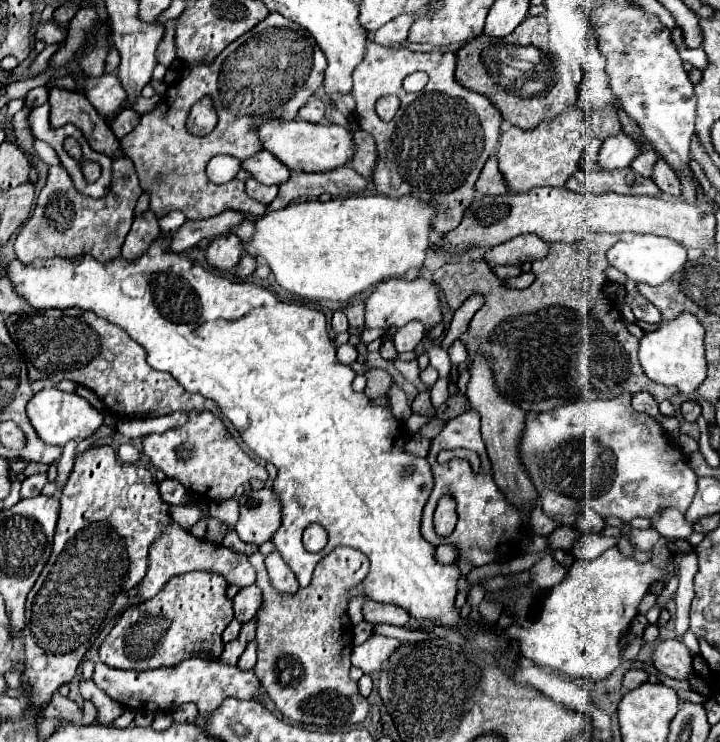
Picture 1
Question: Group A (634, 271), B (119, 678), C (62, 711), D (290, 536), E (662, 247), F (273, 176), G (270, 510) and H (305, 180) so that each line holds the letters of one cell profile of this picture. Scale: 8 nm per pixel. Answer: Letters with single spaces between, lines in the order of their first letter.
A E
B
C
D
F
G
H

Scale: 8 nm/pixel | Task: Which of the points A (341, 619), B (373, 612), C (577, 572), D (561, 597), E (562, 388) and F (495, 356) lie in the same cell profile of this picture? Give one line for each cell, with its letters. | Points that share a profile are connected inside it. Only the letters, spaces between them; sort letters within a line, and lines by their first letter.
A
B
C D
E F

